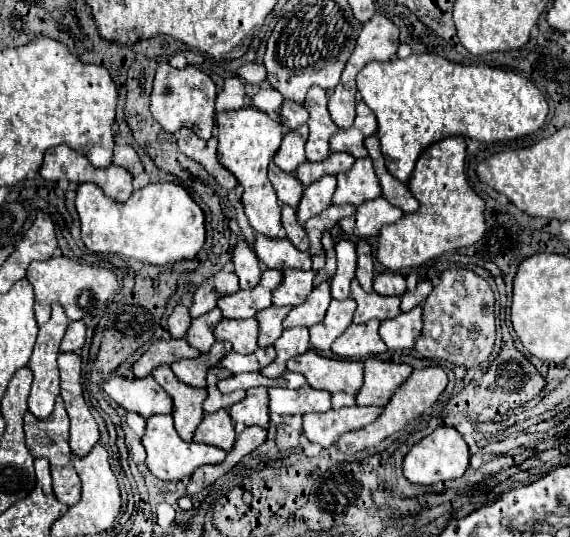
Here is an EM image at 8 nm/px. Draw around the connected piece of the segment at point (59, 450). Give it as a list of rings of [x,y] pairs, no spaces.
[[[56,397],[54,411],[48,419],[36,419],[32,413],[24,413],[24,435],[26,435],[26,447],[34,457],[46,457],[50,461],[50,473],[52,473],[52,489],[60,503],[74,505],[80,501],[80,479],[78,473],[72,469],[70,457],[72,451],[68,449],[68,413],[64,413],[64,403],[60,397]]]

